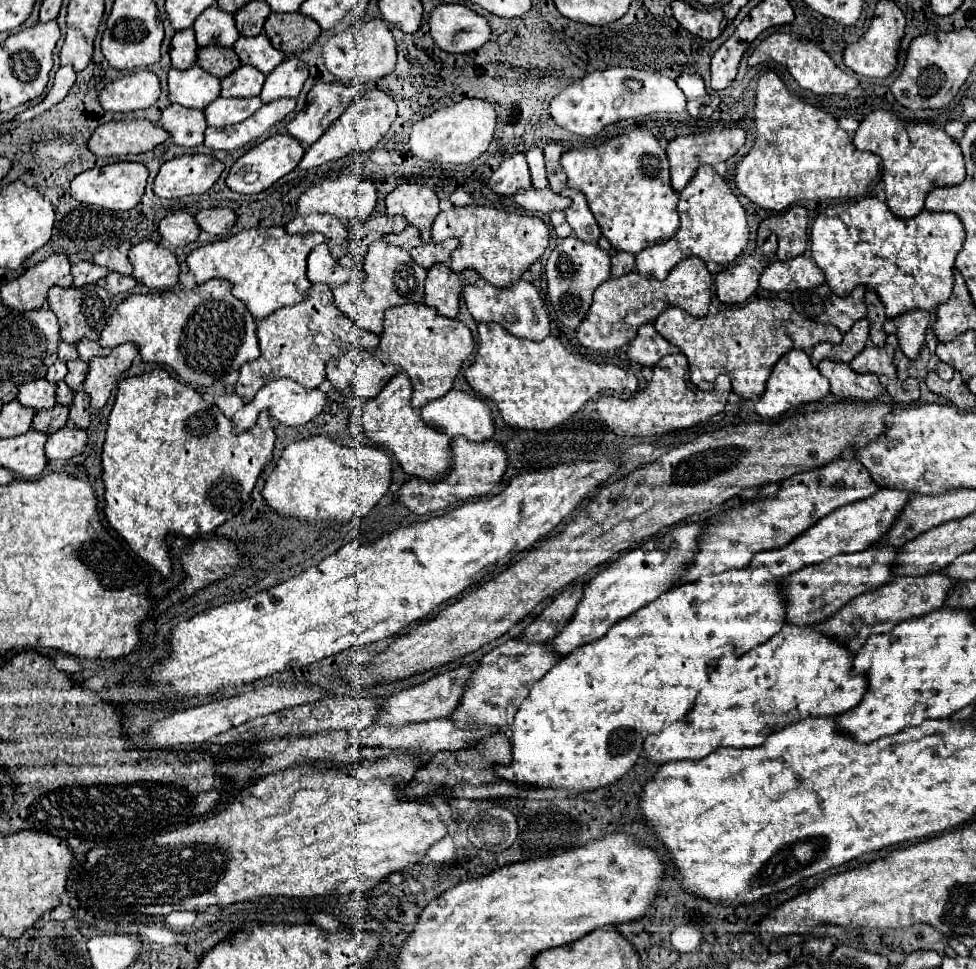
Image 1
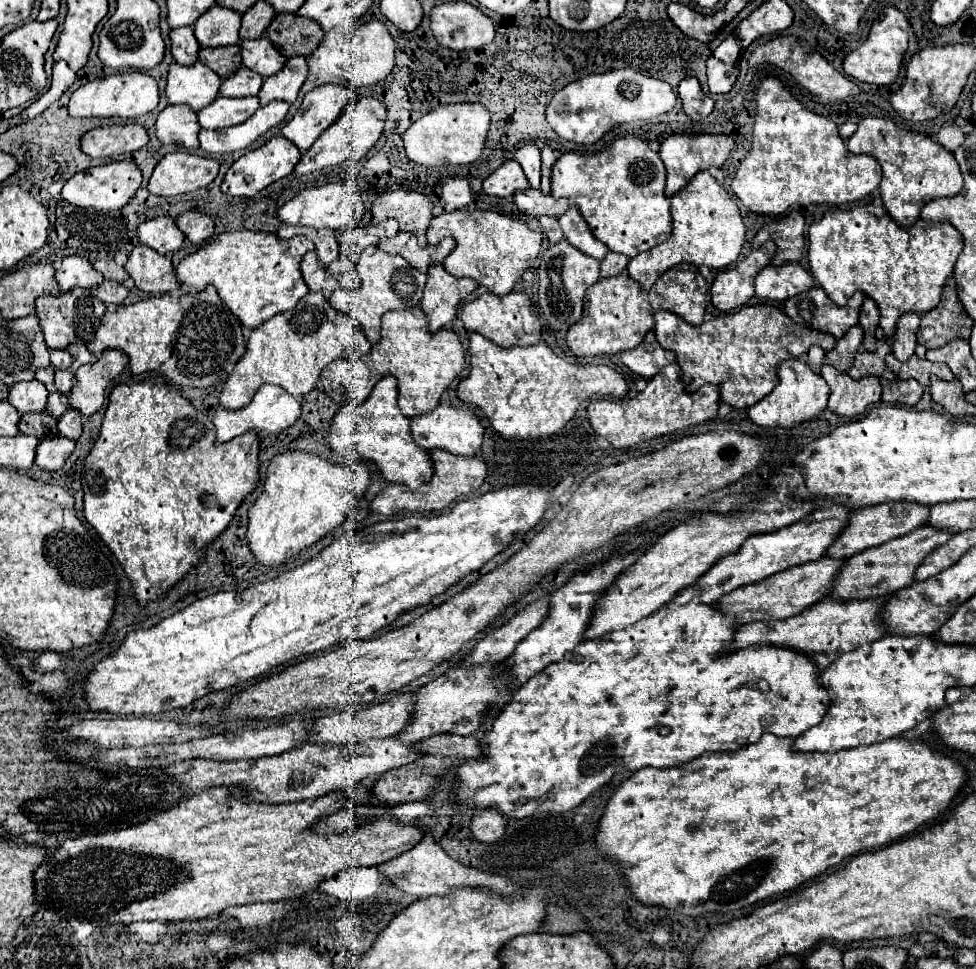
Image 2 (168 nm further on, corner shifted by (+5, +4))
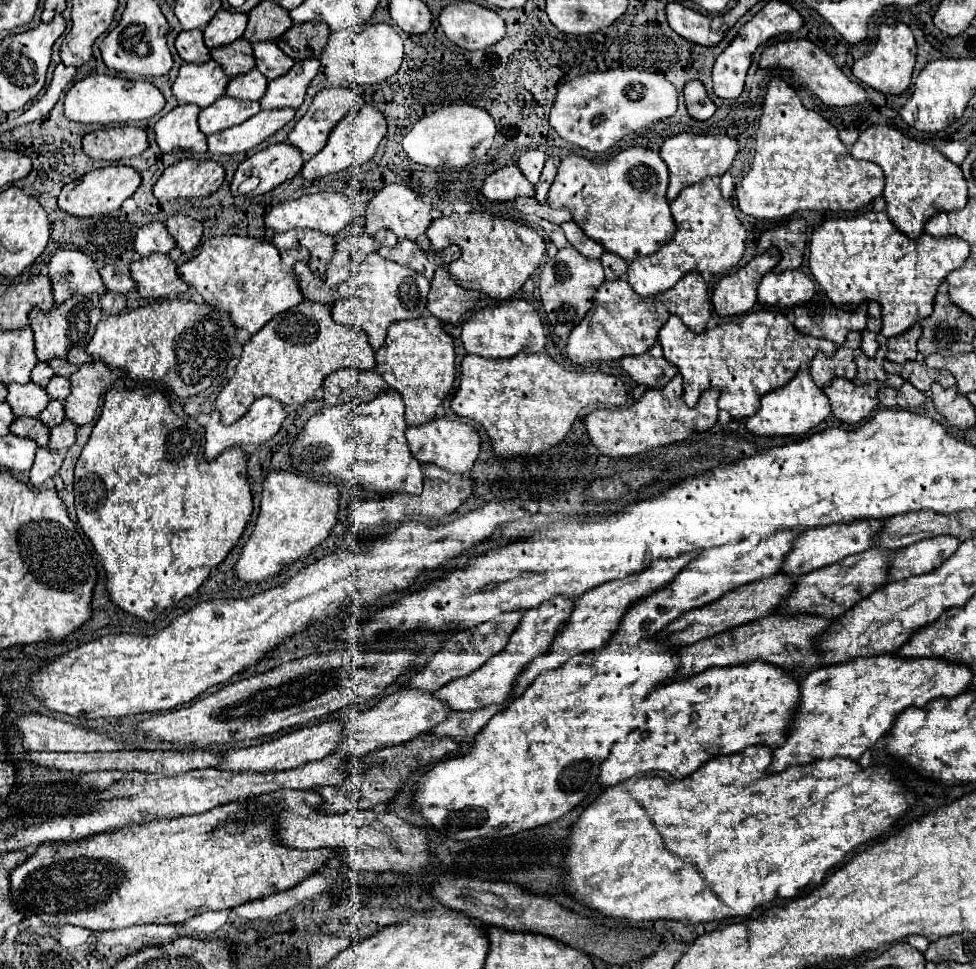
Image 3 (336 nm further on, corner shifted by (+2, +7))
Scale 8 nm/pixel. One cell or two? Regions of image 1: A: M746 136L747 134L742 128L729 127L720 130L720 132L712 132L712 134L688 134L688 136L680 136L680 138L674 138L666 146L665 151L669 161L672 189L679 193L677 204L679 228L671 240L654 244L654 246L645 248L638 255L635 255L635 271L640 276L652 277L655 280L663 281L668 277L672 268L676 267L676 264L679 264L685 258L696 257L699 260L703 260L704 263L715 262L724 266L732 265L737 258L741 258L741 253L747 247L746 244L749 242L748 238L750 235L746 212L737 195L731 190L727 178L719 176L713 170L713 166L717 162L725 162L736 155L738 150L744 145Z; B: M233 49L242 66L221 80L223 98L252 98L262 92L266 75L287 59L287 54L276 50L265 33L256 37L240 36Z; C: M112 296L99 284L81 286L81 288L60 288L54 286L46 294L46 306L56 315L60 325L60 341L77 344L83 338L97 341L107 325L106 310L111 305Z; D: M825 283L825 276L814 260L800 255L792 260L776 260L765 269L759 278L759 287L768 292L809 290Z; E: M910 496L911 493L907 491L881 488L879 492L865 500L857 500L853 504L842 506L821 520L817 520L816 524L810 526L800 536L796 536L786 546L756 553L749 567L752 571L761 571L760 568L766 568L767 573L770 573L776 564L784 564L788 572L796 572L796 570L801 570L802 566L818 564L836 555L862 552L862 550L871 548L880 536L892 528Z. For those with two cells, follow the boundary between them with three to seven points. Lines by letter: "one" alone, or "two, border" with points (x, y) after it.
A: two, border (712, 166), (702, 165), (678, 192)
B: two, border (242, 65), (251, 64), (265, 75)
C: one
D: one
E: one

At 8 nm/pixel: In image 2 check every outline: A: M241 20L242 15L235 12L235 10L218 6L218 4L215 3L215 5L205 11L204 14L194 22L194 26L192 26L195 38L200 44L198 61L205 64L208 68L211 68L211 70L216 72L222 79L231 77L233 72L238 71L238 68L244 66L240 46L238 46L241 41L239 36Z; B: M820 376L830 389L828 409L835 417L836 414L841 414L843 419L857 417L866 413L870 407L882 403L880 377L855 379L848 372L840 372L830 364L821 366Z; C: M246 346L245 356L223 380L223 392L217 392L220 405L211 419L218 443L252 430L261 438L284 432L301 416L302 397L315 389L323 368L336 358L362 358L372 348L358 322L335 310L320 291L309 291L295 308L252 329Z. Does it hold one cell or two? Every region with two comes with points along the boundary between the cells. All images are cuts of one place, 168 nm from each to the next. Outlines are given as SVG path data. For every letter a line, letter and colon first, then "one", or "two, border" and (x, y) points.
A: two, border (238, 44), (219, 45), (200, 47)
B: one
C: two, border (301, 397), (293, 395), (276, 383), (263, 383), (241, 407), (228, 409), (219, 405)

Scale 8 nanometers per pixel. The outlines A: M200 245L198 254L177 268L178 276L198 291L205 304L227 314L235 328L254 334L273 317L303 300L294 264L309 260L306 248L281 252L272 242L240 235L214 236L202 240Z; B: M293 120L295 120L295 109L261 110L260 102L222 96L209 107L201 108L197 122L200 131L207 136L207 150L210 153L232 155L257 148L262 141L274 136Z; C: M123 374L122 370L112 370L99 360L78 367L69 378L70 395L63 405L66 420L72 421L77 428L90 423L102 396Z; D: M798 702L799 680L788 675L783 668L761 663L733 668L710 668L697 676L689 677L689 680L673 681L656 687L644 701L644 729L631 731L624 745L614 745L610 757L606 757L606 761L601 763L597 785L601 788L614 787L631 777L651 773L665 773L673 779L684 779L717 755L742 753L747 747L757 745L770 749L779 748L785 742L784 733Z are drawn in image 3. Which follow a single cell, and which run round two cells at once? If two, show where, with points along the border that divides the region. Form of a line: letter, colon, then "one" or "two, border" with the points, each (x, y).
A: one
B: two, border (260, 111), (239, 124), (233, 124), (220, 131), (206, 135)
C: one
D: one

